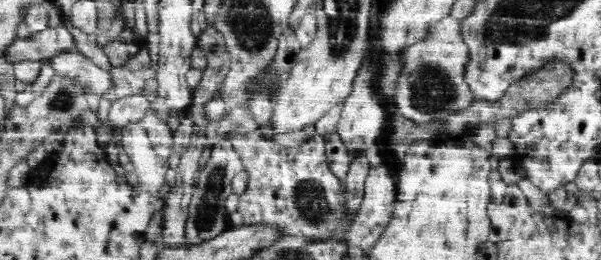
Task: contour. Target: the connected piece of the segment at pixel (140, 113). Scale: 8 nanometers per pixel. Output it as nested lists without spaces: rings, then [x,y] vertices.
[[[142,94],[112,100],[107,116],[101,124],[109,127],[113,139],[117,139],[118,145],[122,145],[122,131],[128,125],[143,119],[150,107],[151,104]]]

